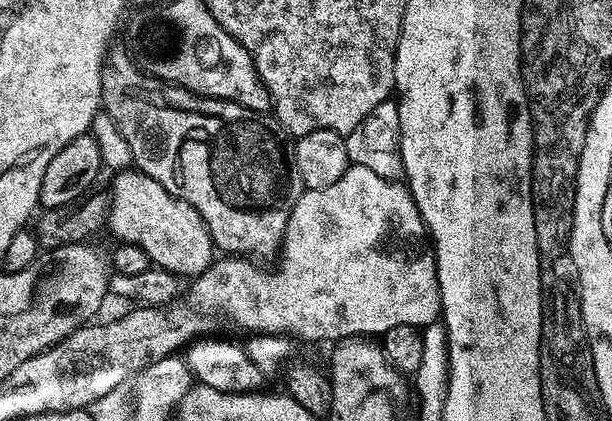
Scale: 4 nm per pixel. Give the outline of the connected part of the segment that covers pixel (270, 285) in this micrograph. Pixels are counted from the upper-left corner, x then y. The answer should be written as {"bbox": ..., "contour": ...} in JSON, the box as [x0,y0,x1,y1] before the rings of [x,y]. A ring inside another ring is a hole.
{"bbox":[192,164,441,343],"contour":[[[352,164],[346,167],[345,172],[337,181],[331,185],[327,185],[327,189],[315,189],[314,191],[305,189],[302,190],[299,201],[295,201],[295,205],[291,209],[291,217],[287,221],[287,229],[285,230],[285,242],[282,243],[279,252],[279,264],[281,268],[278,271],[263,272],[256,271],[254,264],[249,262],[243,257],[221,257],[218,258],[203,274],[196,276],[192,280],[193,283],[193,295],[202,303],[205,307],[218,307],[227,318],[233,323],[238,323],[246,333],[256,333],[258,335],[280,335],[282,333],[288,333],[290,336],[295,337],[298,335],[301,339],[310,339],[311,342],[317,343],[320,339],[333,339],[332,341],[344,341],[346,339],[352,339],[354,337],[380,337],[387,333],[387,329],[395,329],[395,325],[407,325],[408,327],[415,327],[418,329],[424,329],[429,326],[430,323],[438,322],[441,313],[441,294],[439,293],[439,287],[437,285],[437,260],[433,258],[431,250],[430,240],[427,238],[427,232],[425,230],[425,222],[421,220],[421,214],[419,209],[415,205],[412,195],[409,194],[408,186],[404,182],[391,180],[385,180],[383,177],[379,177],[378,174],[371,172],[369,169],[364,168],[363,165]]]}

